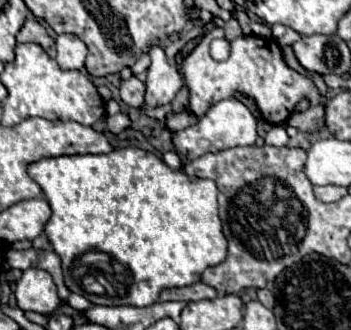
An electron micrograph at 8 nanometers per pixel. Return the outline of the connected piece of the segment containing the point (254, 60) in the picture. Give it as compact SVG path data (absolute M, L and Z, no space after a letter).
M211 27L197 43L197 47L183 61L185 83L189 87L189 109L197 117L201 117L219 99L229 99L235 93L243 93L251 97L257 103L261 117L271 125L285 125L295 105L303 97L307 97L313 103L321 103L321 95L317 93L317 87L313 85L313 81L287 67L287 63L283 61L281 49L273 39L263 39L253 35L237 37L231 41L229 59L215 61L209 55L209 43L215 37L225 37L225 31L221 27Z

